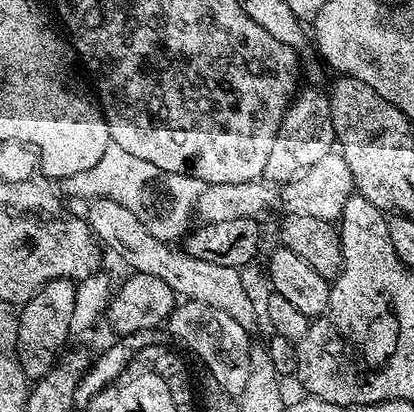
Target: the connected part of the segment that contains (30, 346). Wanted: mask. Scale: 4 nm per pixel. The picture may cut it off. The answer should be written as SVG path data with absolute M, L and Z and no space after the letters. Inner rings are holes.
M52 280L44 288L39 288L34 298L27 300L19 309L17 358L29 381L42 379L56 365L60 353L65 351L72 336L70 318L73 315L76 287L70 280Z

